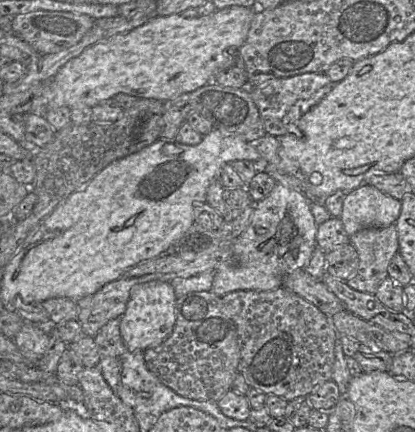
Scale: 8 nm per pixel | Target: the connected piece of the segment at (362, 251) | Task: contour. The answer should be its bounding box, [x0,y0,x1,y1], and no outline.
[345,224,398,294]

